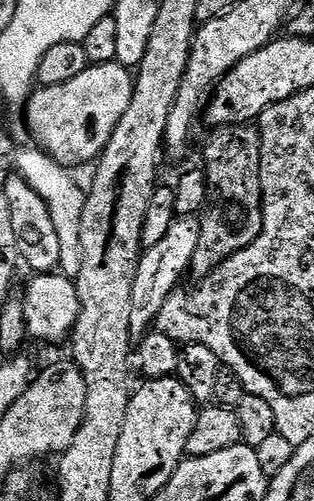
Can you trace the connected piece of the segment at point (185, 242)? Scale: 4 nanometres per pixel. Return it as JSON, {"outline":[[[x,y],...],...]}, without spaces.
{"outline":[[[178,216],[174,220],[171,230],[167,230],[167,234],[159,242],[155,242],[155,246],[145,248],[141,254],[139,269],[136,270],[134,289],[131,290],[131,328],[139,334],[150,331],[151,328],[151,308],[149,312],[149,296],[157,296],[156,298],[164,298],[170,296],[171,293],[177,291],[182,283],[181,275],[188,273],[191,269],[191,258],[195,258],[195,246],[199,246],[199,234],[201,233],[201,221],[197,216]]]}

